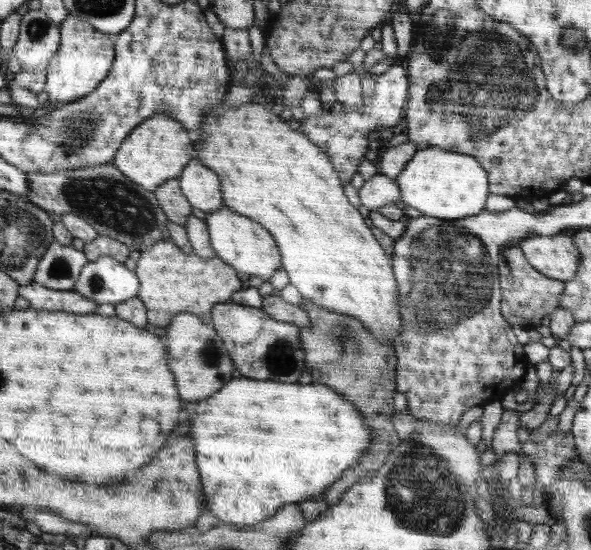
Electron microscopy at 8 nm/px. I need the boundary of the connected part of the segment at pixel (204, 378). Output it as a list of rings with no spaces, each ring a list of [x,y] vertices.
[[[191,312],[176,315],[163,340],[167,340],[167,352],[171,352],[171,372],[179,376],[179,392],[183,392],[183,400],[205,400],[234,379],[233,370],[237,366],[231,360],[225,342],[212,324],[205,324],[197,315]]]

